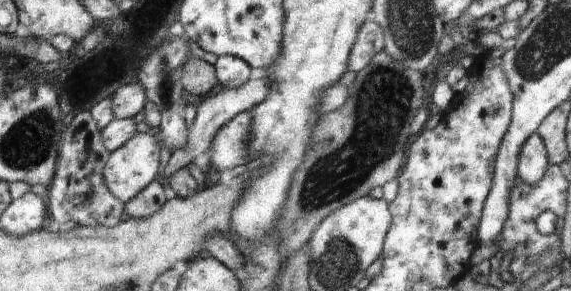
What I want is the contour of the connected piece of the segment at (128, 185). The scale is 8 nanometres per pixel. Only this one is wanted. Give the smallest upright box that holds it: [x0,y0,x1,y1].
[103,130,161,202]

